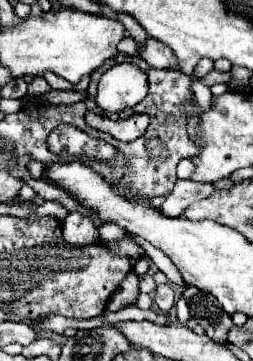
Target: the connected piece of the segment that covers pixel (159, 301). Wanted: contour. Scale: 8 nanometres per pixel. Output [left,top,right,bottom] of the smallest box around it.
[154,285,174,313]

